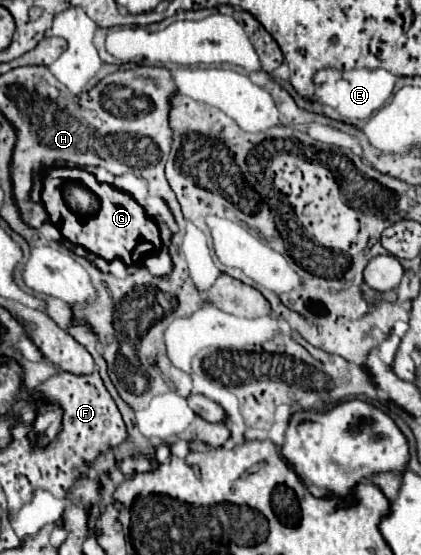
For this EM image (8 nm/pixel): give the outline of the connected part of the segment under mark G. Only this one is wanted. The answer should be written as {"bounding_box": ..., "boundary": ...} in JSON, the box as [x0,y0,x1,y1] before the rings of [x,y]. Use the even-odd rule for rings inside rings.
{"bounding_box":[41,166,161,264],"boundary":[[[55,166],[43,168],[41,184],[43,184],[41,200],[43,200],[43,206],[49,214],[49,220],[73,244],[87,248],[89,252],[105,258],[107,262],[119,258],[125,264],[133,264],[133,250],[143,242],[153,244],[155,250],[161,248],[157,224],[151,218],[147,218],[145,210],[129,194],[121,192],[119,188],[115,188],[111,184],[99,184],[97,178],[93,174],[89,174],[87,170],[83,170],[83,168],[55,168]],[[63,182],[79,182],[81,186],[91,190],[99,198],[99,210],[95,214],[79,214],[79,212],[69,210],[69,206],[63,202],[63,196],[61,196]]]}

